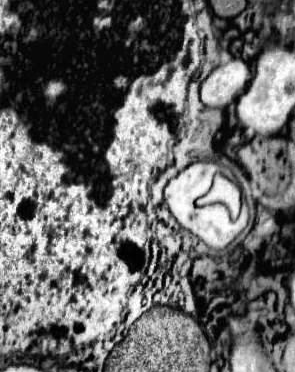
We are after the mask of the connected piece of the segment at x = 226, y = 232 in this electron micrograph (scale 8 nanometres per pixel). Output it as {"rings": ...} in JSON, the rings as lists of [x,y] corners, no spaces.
{"rings":[[[196,161],[192,165],[188,165],[184,171],[180,171],[164,189],[164,201],[168,203],[170,213],[176,217],[176,221],[186,231],[200,237],[212,249],[224,249],[226,245],[230,245],[244,231],[244,227],[248,223],[244,215],[238,217],[236,221],[232,221],[228,209],[200,209],[194,205],[194,201],[210,189],[212,177],[214,177],[214,173],[218,173],[218,169],[220,169],[220,165],[214,161]]]}

